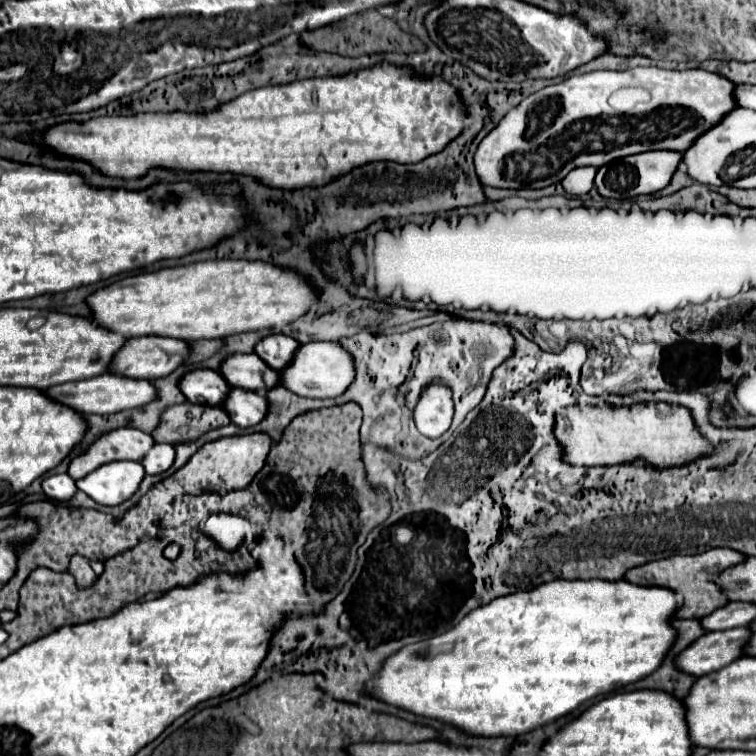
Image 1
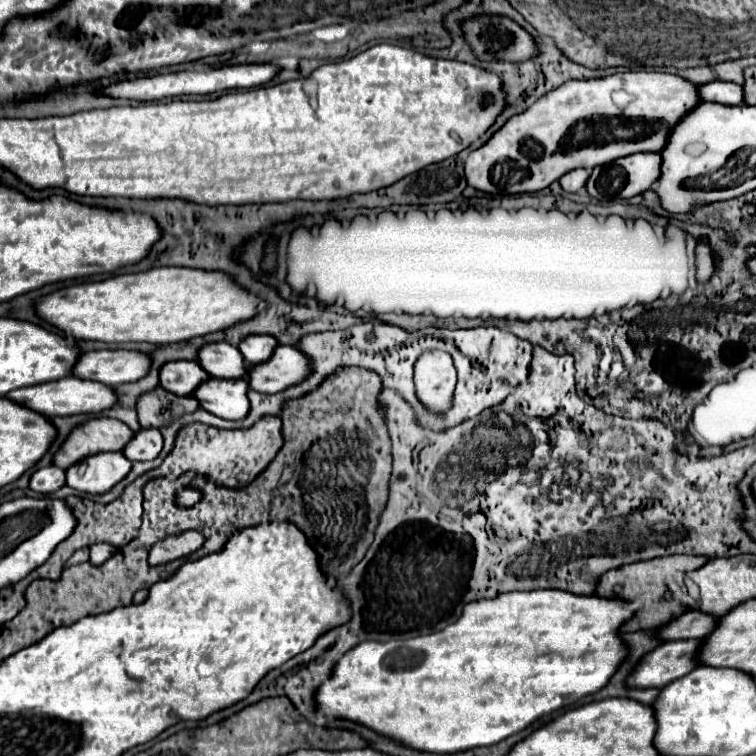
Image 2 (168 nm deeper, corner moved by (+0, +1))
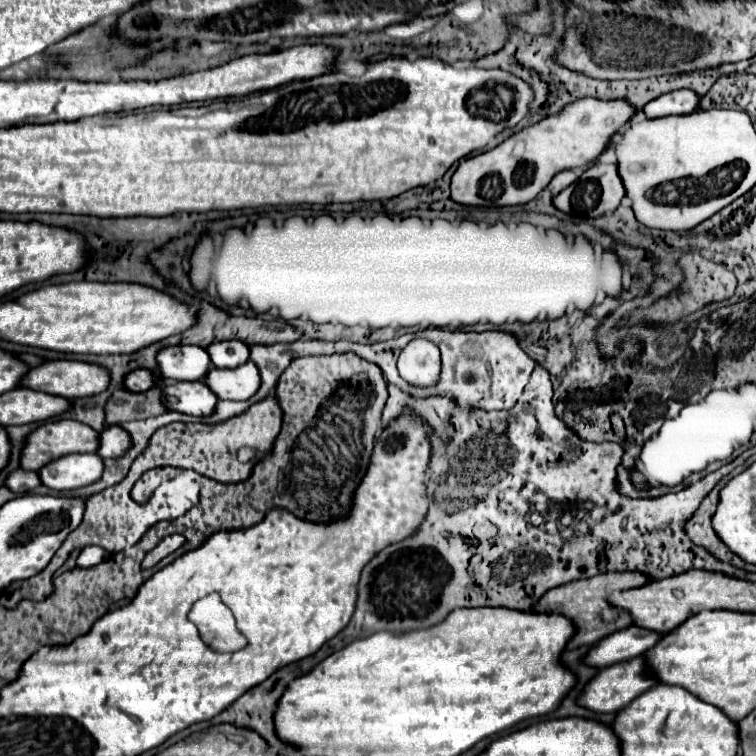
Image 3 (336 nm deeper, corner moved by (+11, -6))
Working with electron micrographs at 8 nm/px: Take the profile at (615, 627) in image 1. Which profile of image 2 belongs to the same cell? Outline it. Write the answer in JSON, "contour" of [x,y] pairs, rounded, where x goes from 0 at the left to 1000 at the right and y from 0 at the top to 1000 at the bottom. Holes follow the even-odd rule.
{"contour":[[[724,779],[724,782],[679,782],[679,784],[663,784],[655,792],[639,792],[639,795],[623,795],[623,800],[615,800],[612,813],[607,816],[607,821],[602,821],[599,827],[591,827],[591,832],[583,832],[581,837],[570,837],[570,840],[557,840],[557,843],[546,843],[538,848],[480,848],[475,853],[470,853],[467,858],[462,858],[459,864],[448,866],[443,874],[443,885],[438,890],[438,896],[433,901],[427,901],[427,906],[422,906],[419,919],[417,919],[417,940],[427,948],[438,948],[438,951],[459,951],[475,959],[483,959],[488,964],[493,964],[501,972],[515,975],[517,980],[533,985],[533,988],[544,988],[549,993],[562,993],[562,996],[607,996],[612,991],[628,991],[628,988],[644,988],[644,985],[655,985],[663,978],[681,972],[687,967],[692,967],[697,959],[702,959],[708,951],[726,946],[742,935],[758,933],[761,927],[766,927],[774,919],[782,919],[792,911],[798,911],[803,906],[803,901],[808,898],[808,893],[816,888],[816,882],[821,880],[821,874],[829,866],[829,856],[821,851],[819,845],[819,829],[827,819],[832,819],[837,813],[837,806],[832,798],[821,795],[821,792],[795,792],[787,787],[779,790],[769,790],[769,787],[758,787],[750,782],[739,782],[739,779]]]}

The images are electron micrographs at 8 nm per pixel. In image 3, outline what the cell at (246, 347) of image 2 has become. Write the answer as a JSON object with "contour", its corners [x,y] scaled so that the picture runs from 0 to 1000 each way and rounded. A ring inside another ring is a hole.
{"contour":[[[317,450],[283,452],[275,458],[275,468],[286,487],[315,487],[331,474],[331,460]]]}

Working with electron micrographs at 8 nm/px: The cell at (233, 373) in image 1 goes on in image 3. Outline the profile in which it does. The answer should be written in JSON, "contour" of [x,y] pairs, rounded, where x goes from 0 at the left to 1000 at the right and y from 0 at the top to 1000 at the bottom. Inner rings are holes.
{"contour":[[[225,458],[209,468],[212,495],[220,503],[270,503],[280,487],[278,468],[265,458]]]}

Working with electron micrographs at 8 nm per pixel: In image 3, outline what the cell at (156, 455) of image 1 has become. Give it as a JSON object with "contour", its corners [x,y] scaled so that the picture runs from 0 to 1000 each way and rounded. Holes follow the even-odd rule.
{"contour":[[[146,563],[132,571],[132,603],[135,606],[156,606],[164,603],[175,593],[175,579],[161,563]]]}

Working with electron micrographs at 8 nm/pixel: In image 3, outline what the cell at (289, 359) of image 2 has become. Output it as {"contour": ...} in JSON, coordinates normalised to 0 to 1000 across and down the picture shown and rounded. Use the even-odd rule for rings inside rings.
{"contour":[[[328,476],[310,489],[280,487],[270,505],[291,529],[328,529],[344,513],[344,489],[333,476]]]}

